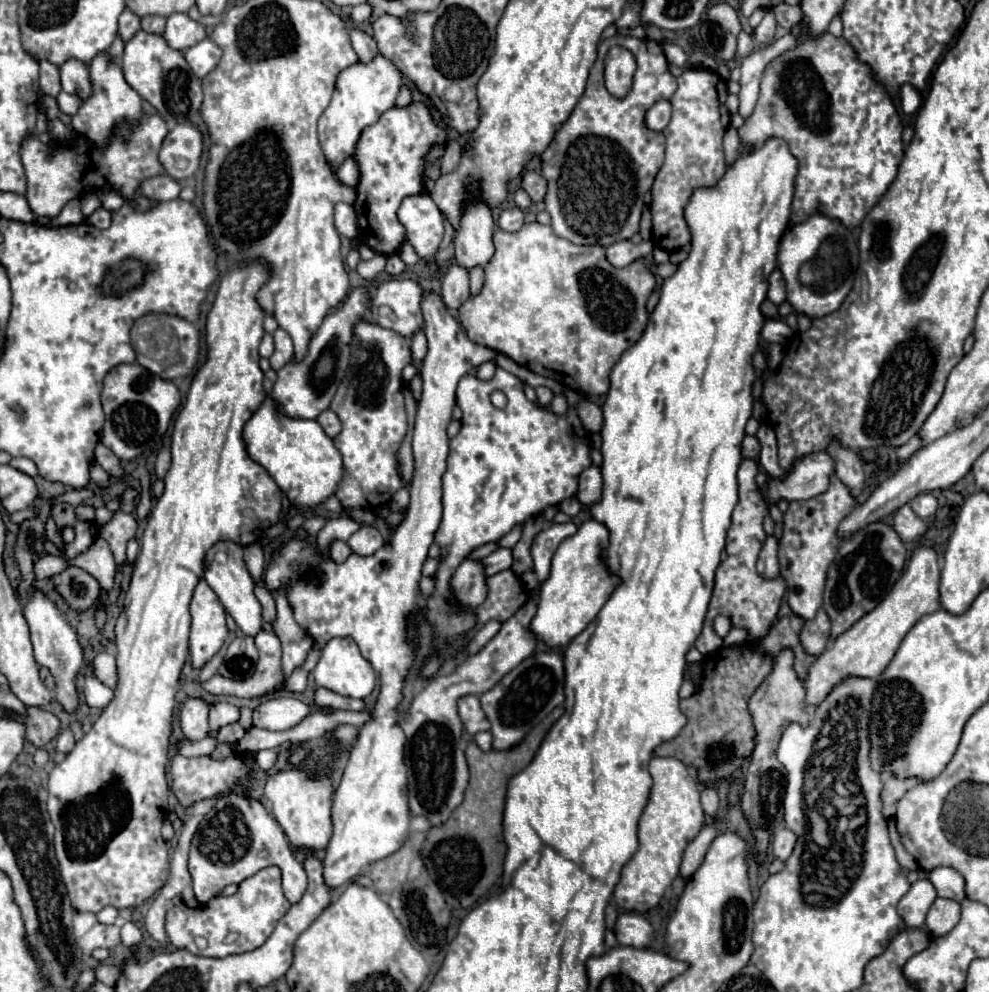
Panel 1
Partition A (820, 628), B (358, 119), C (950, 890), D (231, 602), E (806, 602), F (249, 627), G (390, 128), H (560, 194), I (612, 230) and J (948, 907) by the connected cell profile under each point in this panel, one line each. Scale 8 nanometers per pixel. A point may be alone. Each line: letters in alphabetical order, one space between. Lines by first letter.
A
B
C
D F
E
G
H I
J

